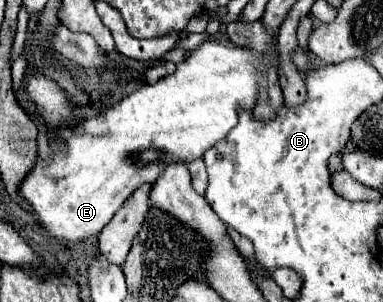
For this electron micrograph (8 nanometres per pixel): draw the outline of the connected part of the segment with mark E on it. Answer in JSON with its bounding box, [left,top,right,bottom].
[21,40,281,242]

